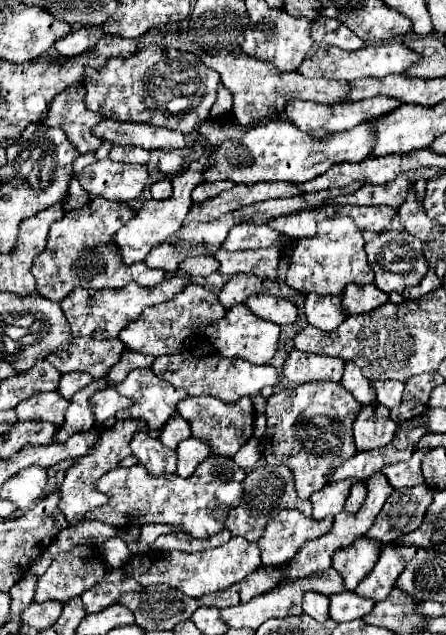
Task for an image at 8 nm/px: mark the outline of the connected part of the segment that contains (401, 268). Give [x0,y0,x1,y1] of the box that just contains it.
[366,231,428,293]

